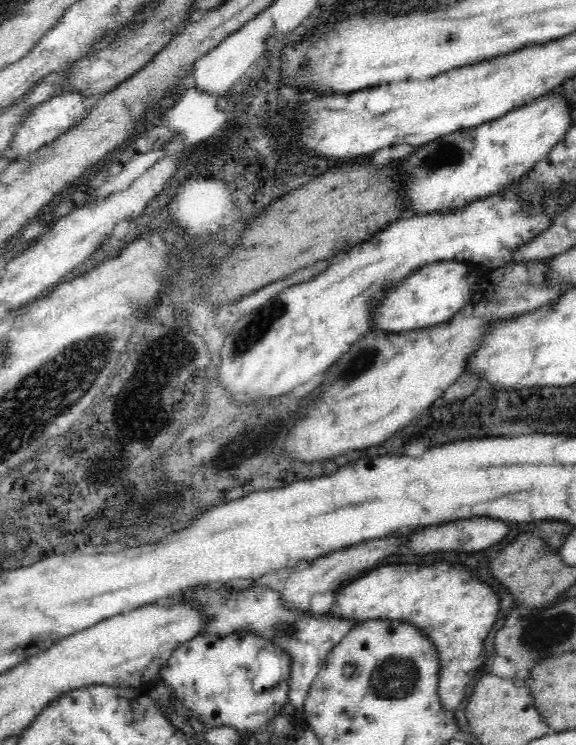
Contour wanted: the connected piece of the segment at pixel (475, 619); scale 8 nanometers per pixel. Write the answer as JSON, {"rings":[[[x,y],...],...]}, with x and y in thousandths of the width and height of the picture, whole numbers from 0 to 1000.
{"rings":[[[774,754],[757,757],[703,757],[663,760],[622,779],[615,774],[590,788],[583,813],[573,824],[630,836],[661,830],[714,835],[760,870],[764,915],[760,934],[767,952],[790,954],[806,940],[806,923],[821,905],[842,897],[844,886],[833,883],[847,848],[859,839],[868,819],[866,797],[833,779],[826,768],[781,760]]]}

